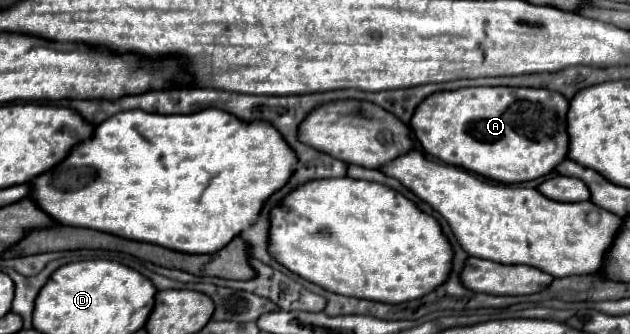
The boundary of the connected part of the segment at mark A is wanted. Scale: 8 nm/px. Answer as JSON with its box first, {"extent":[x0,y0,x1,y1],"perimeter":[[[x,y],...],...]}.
{"extent":[411,87,569,183],"perimeter":[[[467,87],[443,91],[423,101],[411,119],[411,127],[427,155],[493,181],[525,183],[553,173],[567,159],[567,111],[569,101],[561,93],[555,101],[555,93],[549,89]]]}

